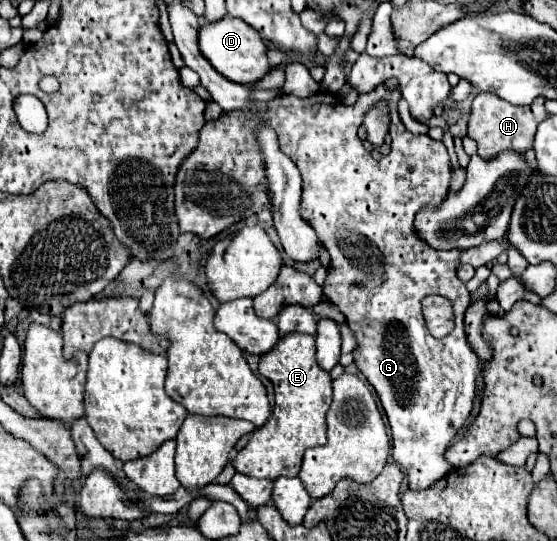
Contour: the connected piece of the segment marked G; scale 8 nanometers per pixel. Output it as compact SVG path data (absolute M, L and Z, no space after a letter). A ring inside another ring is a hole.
M379 84L373 92L359 94L353 106L347 106L339 96L327 92L317 92L309 98L283 94L269 102L259 102L259 112L261 118L265 118L275 128L283 154L287 154L301 170L301 216L313 226L319 242L331 254L331 266L327 270L323 294L345 314L355 336L355 366L375 388L385 408L393 436L393 460L405 470L411 490L425 490L453 470L443 454L471 414L481 360L471 348L463 326L463 314L469 306L469 292L457 278L461 250L435 250L427 246L427 242L423 242L415 230L415 214L427 206L439 208L447 198L452 177L449 154L441 140L415 136L405 130L397 112L399 98L399 86L387 88L385 84ZM381 98L389 100L389 134L393 142L387 156L373 160L363 148L357 130L367 108ZM429 294L441 294L453 304L455 328L441 340L431 336L421 314L421 300Z

